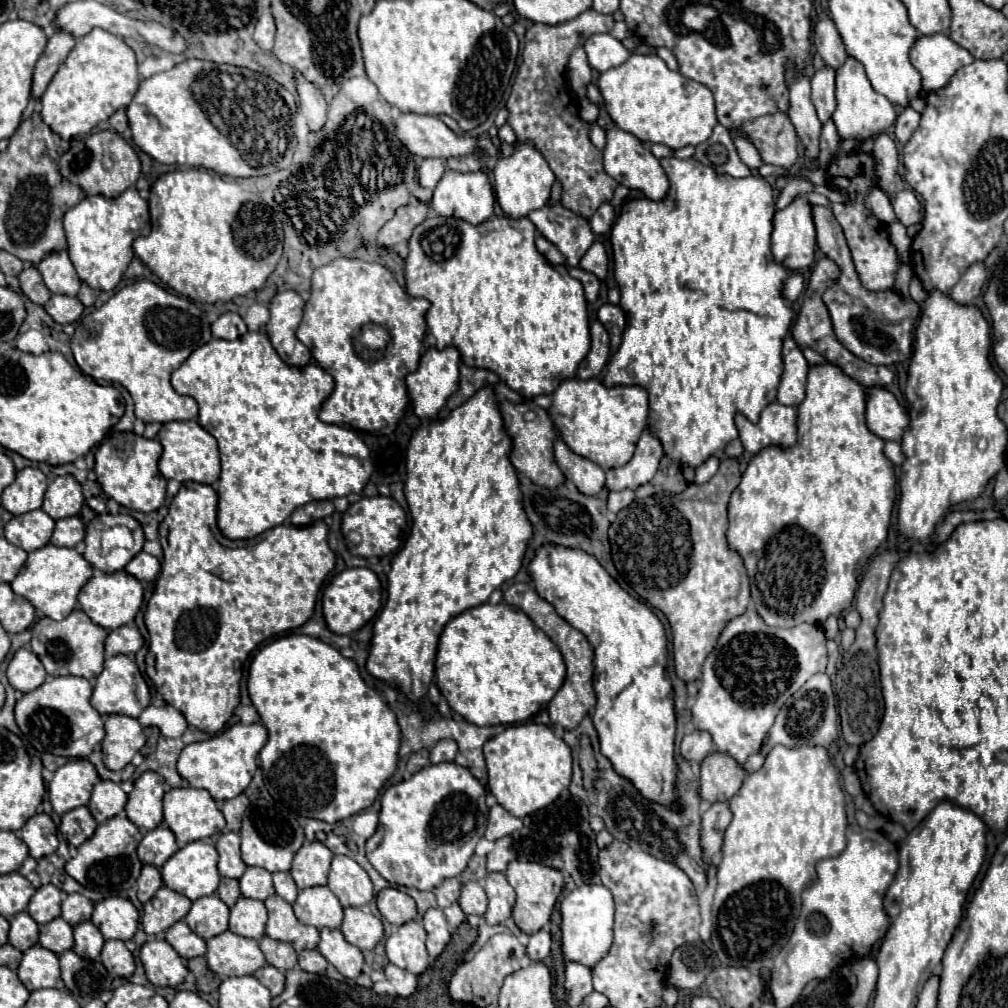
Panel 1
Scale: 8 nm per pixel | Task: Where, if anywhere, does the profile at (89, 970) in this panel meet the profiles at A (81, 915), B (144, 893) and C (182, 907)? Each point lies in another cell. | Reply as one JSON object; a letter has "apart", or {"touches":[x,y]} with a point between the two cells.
{"A":"apart","B":"apart","C":"apart"}

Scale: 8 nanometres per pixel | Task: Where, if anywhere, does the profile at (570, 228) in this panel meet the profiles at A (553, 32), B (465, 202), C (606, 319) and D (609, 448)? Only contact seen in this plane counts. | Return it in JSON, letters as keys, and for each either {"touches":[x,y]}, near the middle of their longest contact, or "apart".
{"A":{"touches":[572,210]},"B":"apart","C":"apart","D":"apart"}

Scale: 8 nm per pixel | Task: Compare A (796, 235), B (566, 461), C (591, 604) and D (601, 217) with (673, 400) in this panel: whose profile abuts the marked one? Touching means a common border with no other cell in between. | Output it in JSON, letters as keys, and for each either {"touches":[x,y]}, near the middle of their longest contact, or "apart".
{"A":{"touches":[775,257]},"B":"apart","C":"apart","D":{"touches":[612,224]}}

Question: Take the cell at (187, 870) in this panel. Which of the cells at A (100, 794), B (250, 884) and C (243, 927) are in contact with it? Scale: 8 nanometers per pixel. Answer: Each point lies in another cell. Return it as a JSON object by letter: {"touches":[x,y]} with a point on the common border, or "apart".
{"A":"apart","B":"apart","C":"apart"}

